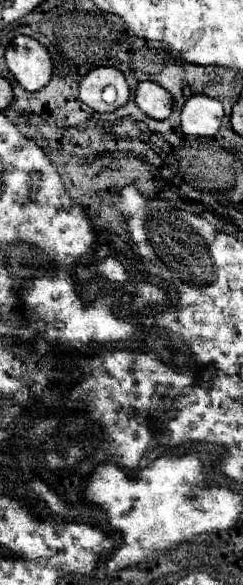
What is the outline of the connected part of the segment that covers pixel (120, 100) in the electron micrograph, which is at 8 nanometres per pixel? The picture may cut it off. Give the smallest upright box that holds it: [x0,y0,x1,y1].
[80,67,130,113]

